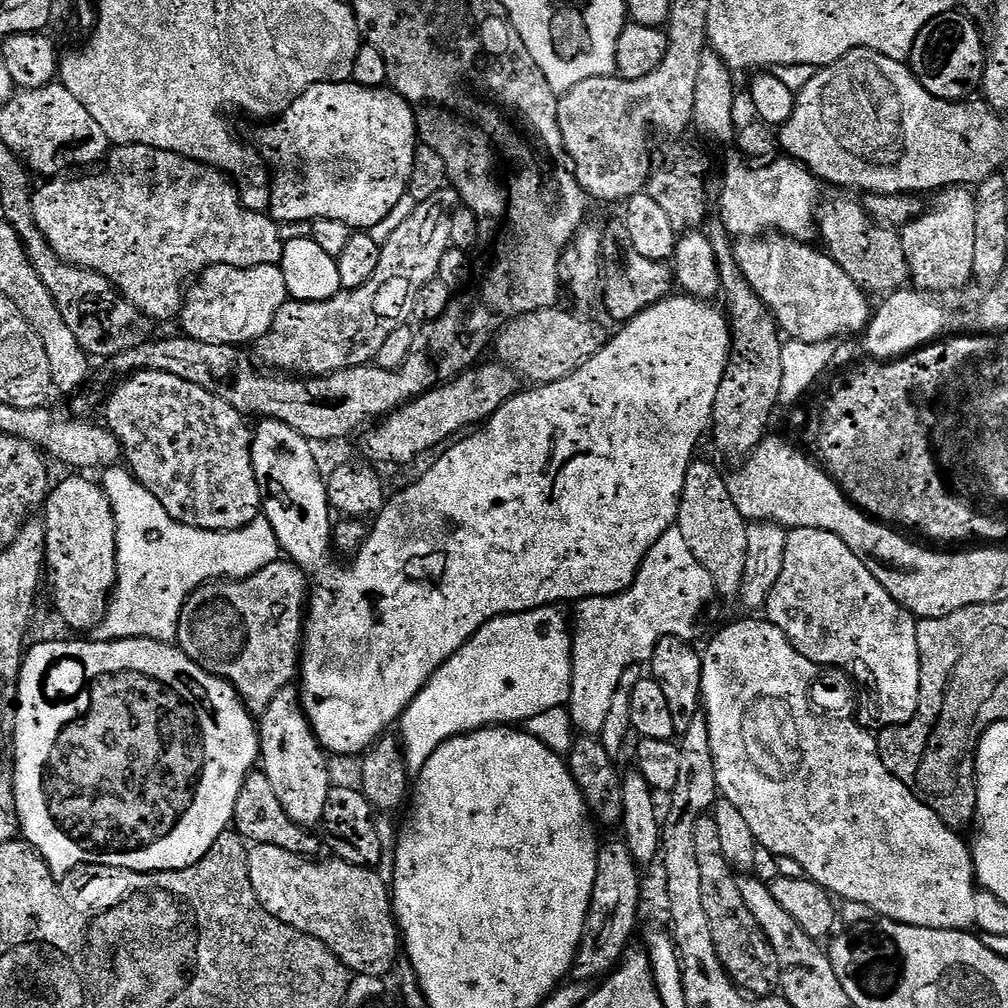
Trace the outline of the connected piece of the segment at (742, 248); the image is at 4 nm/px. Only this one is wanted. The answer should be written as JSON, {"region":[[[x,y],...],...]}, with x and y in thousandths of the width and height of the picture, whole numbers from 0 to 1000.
{"region":[[[777,232],[763,233],[763,238],[738,238],[729,243],[729,258],[743,278],[747,288],[754,294],[774,325],[783,334],[798,340],[823,340],[832,338],[832,333],[841,333],[844,329],[856,330],[864,321],[867,306],[863,304],[862,291],[850,284],[847,276],[827,260],[820,249],[805,246],[805,241],[788,238]]]}

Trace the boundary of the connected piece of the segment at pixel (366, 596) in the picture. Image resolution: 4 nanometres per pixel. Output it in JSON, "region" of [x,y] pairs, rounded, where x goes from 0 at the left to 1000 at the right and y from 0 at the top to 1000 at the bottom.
{"region":[[[668,292],[668,293],[666,293],[666,294],[664,294],[664,295],[663,295],[663,297],[662,297],[662,298],[654,298],[654,299],[653,299],[653,301],[651,301],[651,302],[650,302],[650,303],[649,303],[649,304],[647,304],[647,305],[645,305],[645,306],[643,306],[643,307],[642,307],[642,309],[640,309],[640,310],[638,310],[638,311],[637,311],[637,312],[635,312],[635,313],[633,313],[633,313],[630,313],[630,315],[628,315],[628,317],[625,317],[625,318],[622,318],[622,320],[620,320],[620,321],[619,321],[619,322],[618,322],[618,324],[616,324],[616,325],[619,325],[619,326],[617,326],[617,327],[616,327],[616,329],[615,329],[615,330],[613,330],[613,331],[612,331],[612,333],[611,333],[611,330],[610,330],[610,332],[608,332],[608,333],[607,333],[607,334],[606,334],[606,337],[605,337],[605,338],[604,338],[604,339],[603,339],[603,341],[601,341],[601,342],[600,342],[600,344],[599,344],[599,345],[598,345],[598,347],[597,347],[597,348],[595,348],[595,350],[594,350],[594,351],[592,351],[592,353],[590,353],[590,354],[589,354],[589,355],[585,355],[585,356],[584,356],[584,357],[583,357],[583,358],[582,358],[582,359],[581,359],[581,363],[577,363],[577,364],[576,364],[576,365],[574,365],[574,367],[573,367],[573,368],[571,368],[571,370],[569,370],[569,372],[567,372],[567,373],[566,373],[566,374],[565,374],[565,375],[562,375],[562,376],[561,376],[561,377],[555,377],[555,378],[554,378],[554,379],[550,379],[550,380],[549,380],[549,381],[538,381],[538,382],[535,382],[535,383],[528,383],[528,384],[525,384],[525,386],[526,386],[526,387],[525,387],[525,389],[523,389],[523,387],[520,387],[520,388],[517,388],[517,389],[516,389],[516,390],[515,390],[515,391],[513,391],[513,392],[511,392],[511,393],[509,393],[509,394],[508,394],[508,396],[507,396],[507,397],[503,397],[503,398],[502,398],[502,400],[500,400],[500,402],[499,402],[499,403],[498,403],[498,404],[497,404],[497,405],[495,405],[495,406],[494,406],[494,407],[493,407],[493,408],[492,408],[492,410],[491,410],[491,411],[490,411],[490,412],[488,412],[488,414],[487,414],[487,415],[485,415],[485,417],[481,417],[481,418],[480,418],[480,420],[479,420],[479,421],[477,421],[477,422],[475,422],[475,424],[473,424],[473,425],[472,425],[472,426],[471,426],[471,428],[469,428],[469,429],[468,429],[468,430],[467,430],[467,431],[464,431],[464,432],[468,432],[468,431],[469,431],[469,433],[464,433],[464,432],[461,432],[461,433],[460,433],[460,434],[459,434],[459,435],[456,435],[456,436],[453,436],[453,437],[452,437],[452,438],[451,438],[451,439],[449,439],[449,440],[448,440],[448,441],[447,441],[447,443],[445,443],[445,444],[444,444],[444,445],[443,445],[443,446],[440,446],[440,447],[444,447],[444,446],[445,446],[445,448],[440,448],[440,447],[438,447],[438,448],[437,448],[437,449],[436,449],[436,451],[437,451],[437,450],[438,450],[438,452],[437,452],[437,453],[435,453],[435,454],[434,454],[434,456],[433,456],[433,457],[431,457],[431,458],[430,458],[430,460],[429,460],[429,461],[427,461],[427,462],[426,462],[426,464],[425,464],[425,465],[423,465],[423,466],[422,466],[422,468],[421,468],[421,469],[419,469],[419,470],[418,470],[418,472],[417,472],[417,473],[415,473],[415,474],[414,474],[414,476],[413,476],[413,480],[409,480],[409,481],[407,481],[407,482],[406,482],[406,484],[401,484],[401,485],[399,485],[399,486],[398,486],[398,488],[397,488],[397,489],[395,489],[395,490],[394,490],[394,492],[393,492],[393,493],[391,493],[391,494],[390,494],[390,496],[389,496],[389,493],[388,493],[388,495],[386,495],[386,496],[385,496],[385,497],[384,497],[384,499],[382,499],[382,501],[381,501],[381,504],[380,504],[380,506],[379,506],[379,507],[378,507],[378,508],[377,508],[377,510],[376,510],[376,512],[374,512],[374,513],[372,513],[372,516],[371,516],[371,519],[370,519],[370,520],[373,520],[373,521],[371,521],[371,522],[370,522],[370,524],[369,524],[369,529],[367,529],[367,530],[366,530],[366,532],[365,532],[365,537],[363,537],[363,538],[362,538],[362,540],[360,540],[360,539],[358,539],[358,540],[357,540],[357,541],[356,541],[356,548],[355,548],[355,549],[354,549],[354,551],[353,551],[353,552],[350,552],[350,554],[349,554],[349,555],[348,555],[348,556],[347,556],[347,559],[346,559],[346,560],[345,560],[345,561],[344,561],[344,562],[346,562],[346,563],[340,563],[340,562],[339,562],[339,561],[337,561],[337,560],[325,560],[325,551],[327,551],[327,550],[328,550],[328,548],[331,548],[331,542],[330,542],[330,546],[329,546],[329,512],[330,512],[330,513],[331,513],[331,508],[330,508],[330,505],[329,505],[329,504],[328,504],[328,503],[327,503],[327,501],[326,501],[326,498],[325,498],[325,481],[324,481],[324,479],[323,479],[323,476],[322,476],[322,473],[321,473],[321,472],[320,472],[320,471],[319,471],[319,472],[318,472],[318,473],[317,473],[317,468],[316,468],[316,466],[315,466],[315,465],[313,465],[313,464],[310,464],[310,444],[311,444],[311,441],[310,441],[310,440],[309,440],[309,439],[308,439],[308,438],[307,438],[307,438],[306,438],[306,436],[305,436],[305,435],[304,435],[304,434],[303,434],[303,433],[301,433],[301,432],[300,432],[300,431],[296,431],[296,427],[288,427],[288,423],[284,423],[284,422],[283,422],[283,421],[281,421],[281,420],[280,420],[280,419],[276,419],[276,418],[275,418],[275,417],[264,417],[264,416],[259,416],[259,417],[258,417],[258,418],[257,418],[257,420],[255,420],[255,421],[258,421],[258,422],[256,422],[256,423],[255,423],[255,422],[253,422],[253,425],[252,425],[252,432],[251,432],[251,434],[250,434],[250,457],[251,457],[251,458],[252,458],[252,466],[253,466],[253,467],[254,467],[254,476],[255,476],[255,478],[256,478],[256,479],[258,479],[258,491],[259,491],[259,493],[260,493],[260,512],[261,512],[261,515],[264,515],[264,516],[266,516],[266,517],[267,517],[267,518],[268,518],[268,522],[269,522],[269,523],[270,523],[270,528],[271,528],[271,530],[272,530],[272,531],[273,531],[273,532],[274,532],[274,533],[275,533],[275,534],[276,534],[276,538],[277,538],[277,539],[278,539],[278,547],[279,547],[279,549],[281,549],[281,551],[282,551],[282,552],[283,552],[283,553],[285,553],[285,555],[287,555],[287,556],[289,556],[289,557],[290,557],[290,559],[292,559],[292,560],[294,560],[294,561],[296,561],[296,563],[297,563],[297,563],[298,563],[298,564],[299,564],[299,566],[301,566],[301,567],[302,567],[302,570],[303,570],[303,571],[305,571],[305,572],[306,572],[306,574],[307,574],[307,576],[308,576],[308,590],[307,590],[307,591],[306,591],[306,592],[305,592],[305,595],[304,595],[304,607],[305,607],[305,611],[304,611],[304,614],[303,614],[303,616],[302,616],[302,633],[301,633],[301,636],[300,636],[300,642],[299,642],[299,644],[298,644],[298,658],[297,658],[297,660],[296,660],[296,680],[297,680],[297,679],[298,679],[298,683],[297,683],[297,682],[296,682],[296,689],[297,689],[297,691],[298,691],[298,693],[299,693],[299,695],[300,695],[300,701],[301,701],[301,704],[302,704],[302,709],[303,709],[303,710],[305,710],[305,712],[306,712],[306,719],[307,719],[307,720],[309,720],[309,722],[310,722],[310,723],[311,723],[311,724],[312,724],[312,728],[313,728],[313,729],[313,729],[313,734],[314,734],[314,735],[315,735],[315,737],[317,737],[317,740],[318,740],[318,742],[320,742],[320,743],[321,743],[321,745],[322,745],[322,747],[325,747],[325,748],[328,748],[328,749],[329,749],[329,750],[330,750],[330,751],[332,751],[332,750],[331,750],[331,749],[333,749],[333,750],[353,750],[353,749],[354,749],[354,750],[353,750],[353,751],[356,751],[356,750],[357,750],[357,749],[358,749],[358,748],[360,748],[360,747],[362,747],[362,746],[364,746],[364,745],[365,745],[365,743],[366,743],[366,742],[368,742],[368,741],[369,741],[369,739],[370,739],[370,738],[372,738],[372,737],[373,737],[373,735],[374,735],[374,734],[376,734],[376,733],[378,733],[378,731],[380,731],[380,730],[381,730],[381,729],[382,729],[382,727],[384,727],[384,726],[381,726],[381,725],[383,725],[383,724],[384,724],[384,722],[385,722],[385,721],[387,721],[387,720],[388,720],[388,718],[389,718],[389,721],[390,721],[390,719],[392,719],[392,718],[393,718],[393,717],[394,717],[394,715],[396,715],[396,713],[397,713],[397,711],[398,711],[398,710],[400,710],[400,709],[401,709],[401,705],[402,705],[402,704],[404,704],[404,702],[405,702],[405,701],[406,701],[406,700],[407,700],[407,696],[408,696],[408,695],[409,695],[409,694],[410,694],[410,692],[412,692],[412,691],[413,691],[413,689],[415,689],[415,688],[416,688],[416,687],[417,687],[417,686],[419,686],[419,685],[420,685],[420,684],[421,684],[421,682],[422,682],[422,681],[423,681],[423,680],[424,680],[424,679],[425,679],[425,674],[427,674],[427,672],[428,672],[428,671],[430,671],[430,669],[431,669],[431,668],[432,668],[432,667],[434,667],[434,665],[435,665],[435,664],[437,664],[437,662],[438,662],[438,661],[439,661],[439,660],[440,660],[440,659],[441,659],[441,657],[443,657],[443,655],[444,655],[444,654],[446,654],[446,652],[447,652],[447,651],[449,651],[449,650],[450,650],[450,648],[452,648],[452,647],[455,647],[455,645],[456,645],[456,642],[458,642],[458,640],[459,640],[459,639],[460,639],[460,638],[462,638],[462,637],[463,637],[463,636],[464,636],[464,635],[465,635],[465,633],[467,633],[467,632],[468,632],[468,631],[469,631],[469,629],[470,629],[470,628],[472,628],[472,627],[473,627],[473,626],[474,626],[474,625],[475,625],[475,624],[476,624],[476,623],[477,623],[477,622],[478,622],[478,621],[482,621],[482,620],[483,620],[483,619],[484,619],[484,618],[486,618],[486,616],[487,616],[487,615],[489,615],[489,614],[490,614],[490,613],[494,613],[494,612],[495,612],[495,611],[505,611],[505,610],[506,610],[506,609],[510,609],[510,608],[511,608],[511,607],[525,607],[525,606],[526,606],[526,605],[530,605],[530,604],[531,604],[531,603],[542,603],[542,602],[545,602],[545,601],[556,601],[556,600],[559,600],[559,598],[558,598],[558,597],[559,597],[559,595],[567,595],[567,596],[566,596],[566,597],[574,597],[574,596],[577,596],[577,595],[580,595],[580,594],[581,594],[581,593],[589,593],[589,592],[590,592],[590,591],[611,591],[611,590],[612,590],[612,589],[614,589],[614,587],[620,587],[620,586],[622,586],[622,584],[623,584],[623,583],[624,583],[624,582],[626,582],[626,580],[627,580],[627,579],[628,579],[628,578],[629,578],[629,576],[630,576],[630,575],[631,575],[631,570],[633,570],[633,568],[635,568],[635,560],[636,560],[636,558],[638,558],[638,557],[639,557],[639,556],[640,556],[640,555],[641,555],[641,553],[642,553],[642,552],[643,552],[643,551],[644,551],[644,549],[646,549],[646,548],[643,548],[643,547],[645,547],[645,546],[646,546],[646,544],[647,544],[647,543],[649,543],[649,542],[650,542],[650,540],[651,540],[651,539],[653,539],[653,538],[654,538],[654,536],[655,536],[655,535],[657,535],[657,534],[658,534],[658,532],[659,532],[659,531],[661,531],[661,530],[662,530],[662,528],[663,528],[663,523],[665,523],[665,522],[666,522],[666,520],[667,520],[667,523],[668,523],[668,521],[670,521],[670,520],[671,520],[671,519],[672,519],[672,517],[674,517],[674,515],[675,515],[675,499],[676,499],[676,498],[677,498],[677,490],[678,490],[678,489],[679,489],[679,483],[680,483],[680,482],[681,482],[681,470],[682,470],[682,469],[683,469],[683,467],[684,467],[684,466],[685,466],[685,465],[687,465],[687,462],[688,462],[688,459],[688,459],[688,453],[687,453],[687,451],[688,451],[688,450],[689,450],[689,448],[690,448],[690,443],[692,443],[692,442],[693,442],[693,440],[694,440],[694,436],[696,436],[696,435],[697,435],[697,433],[698,433],[698,429],[699,429],[699,433],[700,433],[700,430],[701,430],[701,429],[702,429],[702,428],[703,428],[703,425],[704,425],[704,422],[705,422],[705,420],[706,420],[706,405],[707,405],[707,403],[709,403],[709,396],[710,396],[710,395],[712,395],[712,387],[713,387],[713,384],[714,384],[714,383],[716,383],[716,377],[717,377],[717,373],[718,373],[718,369],[719,369],[719,368],[720,368],[720,367],[721,367],[721,361],[722,361],[722,352],[723,352],[723,349],[724,349],[724,348],[725,348],[725,346],[726,346],[726,331],[725,331],[725,328],[724,328],[724,318],[723,318],[723,314],[722,314],[722,313],[721,313],[721,313],[719,313],[719,311],[718,311],[718,310],[717,310],[717,309],[715,309],[715,311],[714,311],[714,310],[713,310],[713,308],[712,308],[712,307],[710,307],[710,306],[709,306],[709,304],[708,304],[708,303],[709,303],[709,301],[706,301],[706,300],[703,300],[703,299],[700,299],[700,298],[695,298],[695,297],[693,297],[693,296],[691,296],[691,295],[689,295],[689,294],[688,294],[688,293],[686,293],[686,292]]]}

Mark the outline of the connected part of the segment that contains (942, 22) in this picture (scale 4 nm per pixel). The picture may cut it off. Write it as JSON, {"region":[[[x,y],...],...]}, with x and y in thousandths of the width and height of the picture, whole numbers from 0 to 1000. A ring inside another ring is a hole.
{"region":[[[945,10],[927,18],[913,31],[903,57],[903,66],[915,83],[931,97],[959,100],[973,90],[976,82],[978,40],[972,37],[972,28],[965,17]]]}

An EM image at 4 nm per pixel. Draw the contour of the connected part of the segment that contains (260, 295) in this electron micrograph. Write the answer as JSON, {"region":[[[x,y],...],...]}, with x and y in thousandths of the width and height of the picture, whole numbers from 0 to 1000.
{"region":[[[277,262],[251,266],[212,264],[198,271],[194,281],[186,287],[177,321],[183,324],[180,325],[182,332],[196,339],[249,342],[266,330],[276,310],[288,297]]]}

